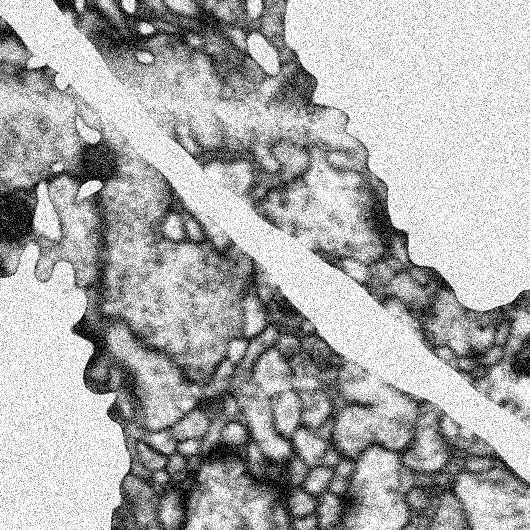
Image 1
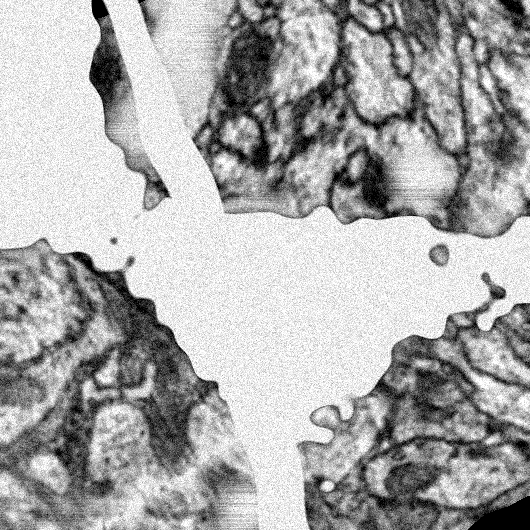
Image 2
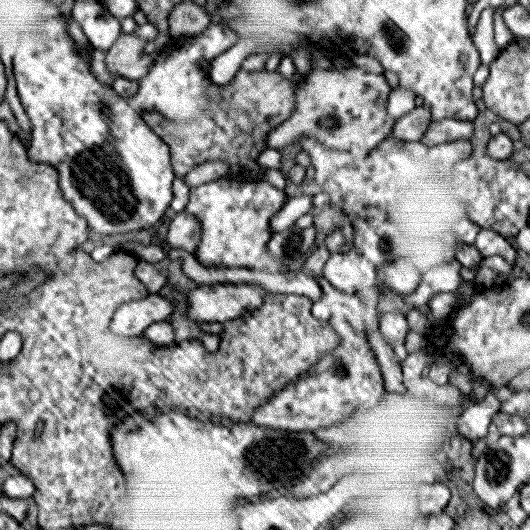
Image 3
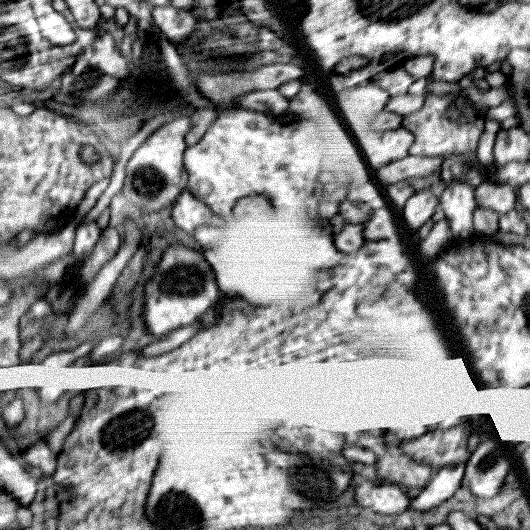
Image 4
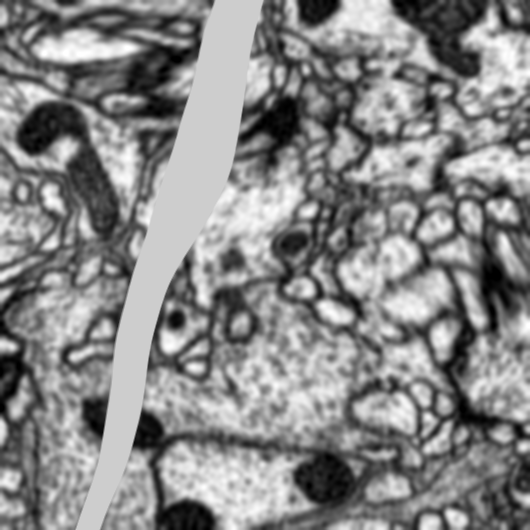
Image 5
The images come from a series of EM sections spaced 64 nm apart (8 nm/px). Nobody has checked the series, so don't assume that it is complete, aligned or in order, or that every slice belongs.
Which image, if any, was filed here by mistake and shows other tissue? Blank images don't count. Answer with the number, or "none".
2

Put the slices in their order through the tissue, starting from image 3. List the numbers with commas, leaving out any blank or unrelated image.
3, 1, 5, 4

